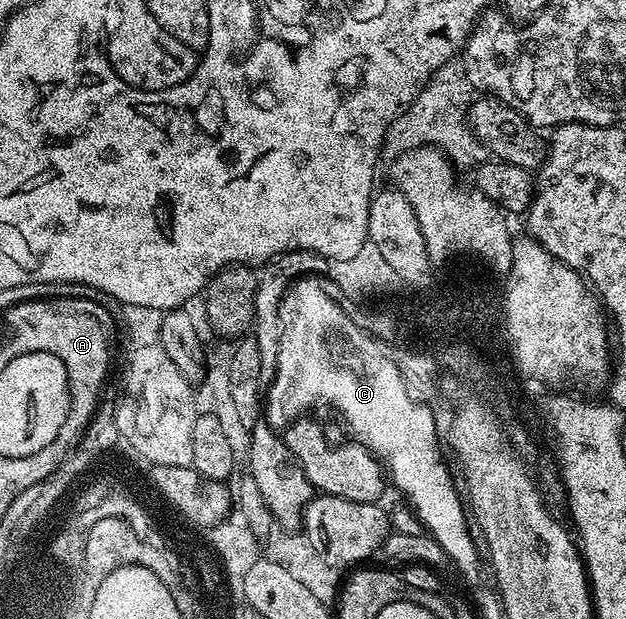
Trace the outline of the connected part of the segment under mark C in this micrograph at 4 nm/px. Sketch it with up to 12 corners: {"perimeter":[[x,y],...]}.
{"perimeter":[[315,278],[280,303],[268,428],[336,408],[424,529],[479,580],[440,433]]}

